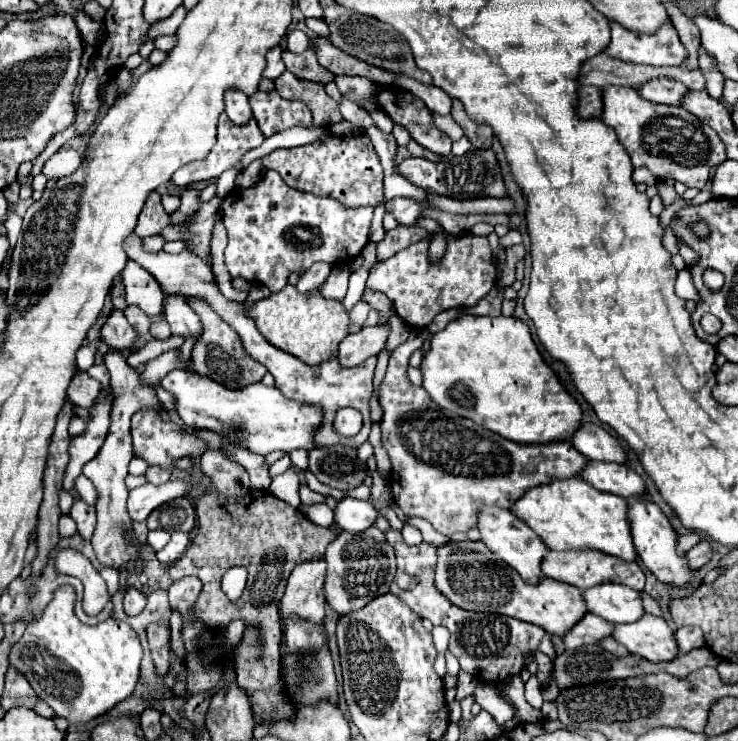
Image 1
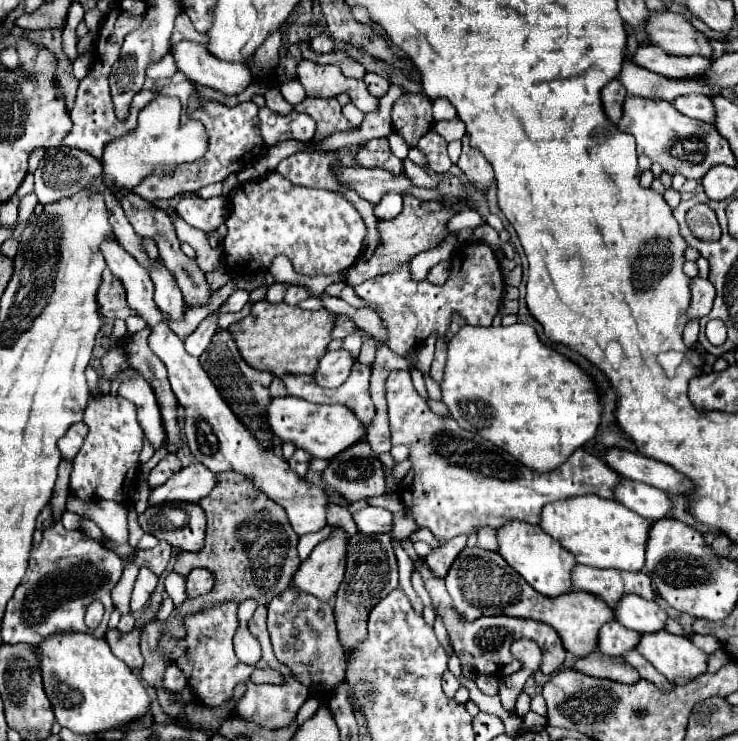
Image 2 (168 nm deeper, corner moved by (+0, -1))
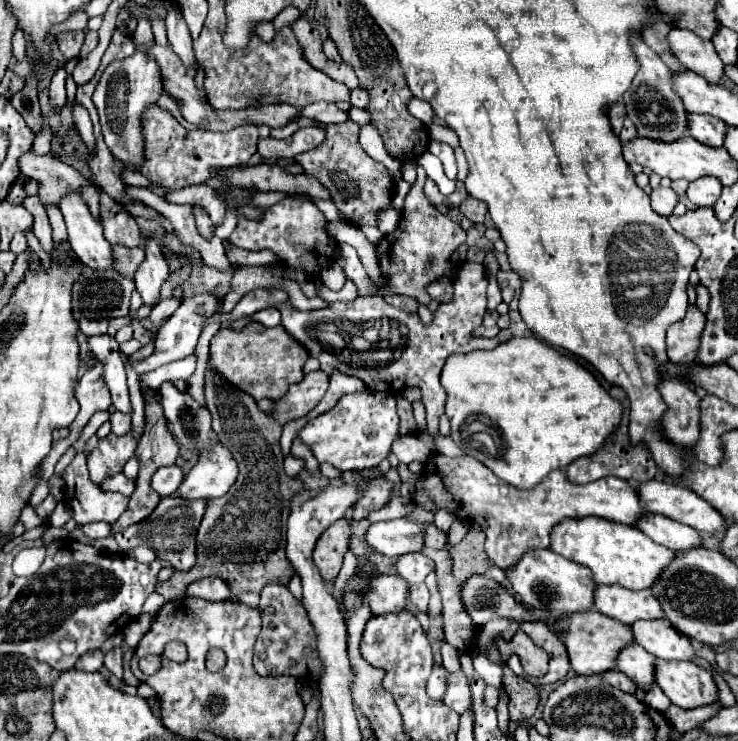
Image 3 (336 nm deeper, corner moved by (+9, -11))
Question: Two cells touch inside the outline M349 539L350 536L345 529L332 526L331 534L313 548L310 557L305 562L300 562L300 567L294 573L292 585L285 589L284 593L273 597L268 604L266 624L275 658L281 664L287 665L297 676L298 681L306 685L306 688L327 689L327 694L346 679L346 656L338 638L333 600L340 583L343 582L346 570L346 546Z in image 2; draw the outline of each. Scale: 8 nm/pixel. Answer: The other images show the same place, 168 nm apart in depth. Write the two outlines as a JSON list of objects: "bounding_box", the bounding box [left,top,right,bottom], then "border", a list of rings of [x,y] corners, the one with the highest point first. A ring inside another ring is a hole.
[{"bounding_box":[292,526,349,603],"border":[[[332,526],[331,534],[313,548],[305,562],[300,562],[292,581],[294,588],[314,595],[317,600],[333,603],[343,582],[349,539],[345,529]]]},{"bounding_box":[267,584,346,693],"border":[[[294,584],[285,589],[284,593],[277,594],[268,604],[267,629],[275,658],[281,664],[287,665],[297,676],[301,684],[311,690],[327,689],[330,693],[333,688],[346,679],[346,656],[341,642],[339,642],[333,603],[317,600],[317,597],[294,588]]]}]

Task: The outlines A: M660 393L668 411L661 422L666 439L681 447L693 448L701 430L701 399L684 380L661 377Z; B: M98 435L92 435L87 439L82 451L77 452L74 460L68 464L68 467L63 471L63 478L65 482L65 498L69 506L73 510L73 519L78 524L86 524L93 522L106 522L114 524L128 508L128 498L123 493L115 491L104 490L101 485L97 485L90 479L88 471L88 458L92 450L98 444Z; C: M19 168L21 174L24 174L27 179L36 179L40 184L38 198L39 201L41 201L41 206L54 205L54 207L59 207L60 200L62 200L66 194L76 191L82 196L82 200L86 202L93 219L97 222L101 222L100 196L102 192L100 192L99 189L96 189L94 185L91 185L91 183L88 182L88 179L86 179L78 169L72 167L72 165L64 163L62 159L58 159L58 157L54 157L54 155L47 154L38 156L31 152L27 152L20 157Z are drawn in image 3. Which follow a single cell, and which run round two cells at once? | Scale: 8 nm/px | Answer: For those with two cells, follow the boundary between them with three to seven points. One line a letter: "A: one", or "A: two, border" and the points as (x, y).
A: one
B: one
C: one

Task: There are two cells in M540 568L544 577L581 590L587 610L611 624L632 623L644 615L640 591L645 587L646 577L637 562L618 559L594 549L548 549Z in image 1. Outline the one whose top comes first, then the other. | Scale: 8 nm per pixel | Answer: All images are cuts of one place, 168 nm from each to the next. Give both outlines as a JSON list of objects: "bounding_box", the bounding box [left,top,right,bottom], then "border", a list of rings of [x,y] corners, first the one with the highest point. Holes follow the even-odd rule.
[{"bounding_box":[540,549,646,591],"border":[[[548,549],[544,560],[541,560],[540,568],[544,577],[564,582],[581,591],[602,583],[623,584],[625,587],[643,591],[646,583],[645,573],[637,562],[618,559],[594,549],[572,549],[572,551]]]},{"bounding_box":[582,584,644,624],"border":[[[596,584],[582,591],[587,610],[611,624],[632,623],[644,615],[641,593],[623,584]]]}]

